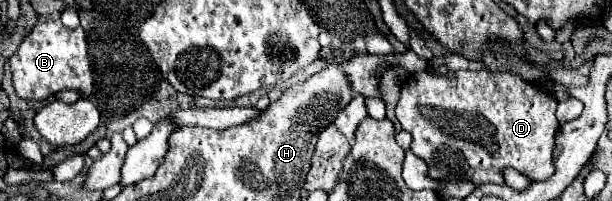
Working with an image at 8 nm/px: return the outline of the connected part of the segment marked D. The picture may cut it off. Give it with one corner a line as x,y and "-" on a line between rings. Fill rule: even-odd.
430,71
414,73
410,79
406,79
406,85
402,85
400,99
398,99
398,105
396,105
396,117
398,117
400,125
402,125
402,129
410,131
412,137
414,137
412,153
426,161
430,177
442,179
442,181
472,179
476,185
480,185
480,183
498,183
498,185
502,185
504,183
504,177
502,177
502,169
504,167
520,169
520,173
524,173
528,179
546,179
546,177
550,177
554,173
552,151
554,151
554,137
556,137
556,131
558,131
558,119
556,119
554,113
556,113
556,99
552,95
534,89
532,85
528,85
526,81
522,81
516,75
510,75
510,73
490,73
490,71
458,71
454,75
448,75
448,77
440,77
440,75
434,75
-
422,109
430,109
428,117
424,117

